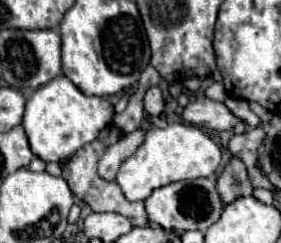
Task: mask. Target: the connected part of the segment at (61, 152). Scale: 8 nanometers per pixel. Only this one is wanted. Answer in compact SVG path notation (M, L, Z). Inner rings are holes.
M56 76L46 86L40 86L26 102L22 126L26 130L32 152L44 162L60 162L70 158L84 144L92 142L98 132L110 124L114 108L98 96L84 96L66 76Z

